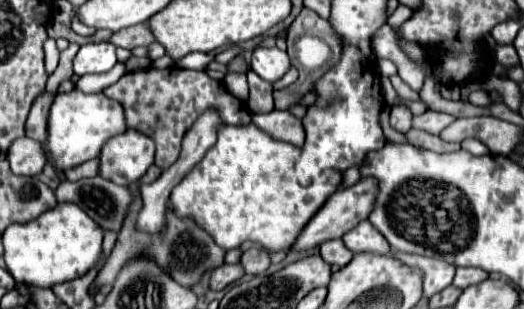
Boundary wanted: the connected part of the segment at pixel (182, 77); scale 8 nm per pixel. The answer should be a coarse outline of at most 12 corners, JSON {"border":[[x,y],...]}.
{"border":[[198,70],[126,72],[104,94],[170,168],[214,108],[250,124],[248,106]]}

